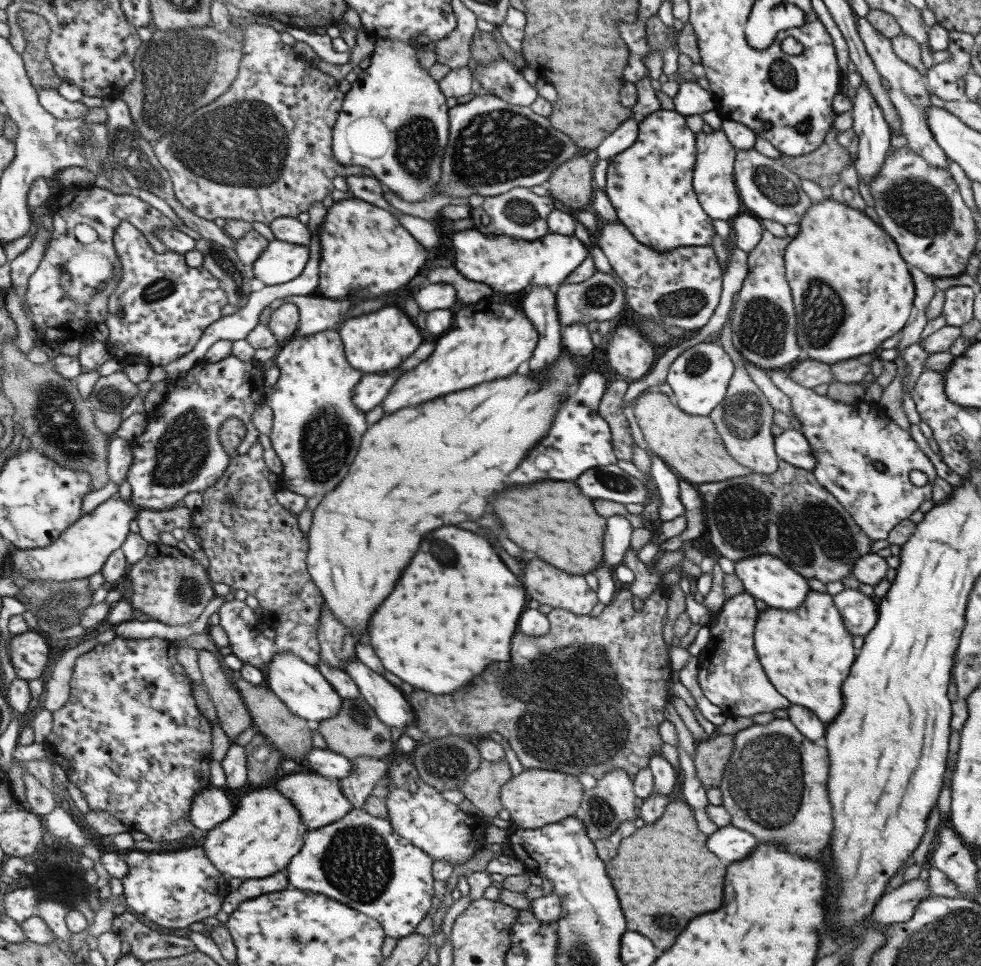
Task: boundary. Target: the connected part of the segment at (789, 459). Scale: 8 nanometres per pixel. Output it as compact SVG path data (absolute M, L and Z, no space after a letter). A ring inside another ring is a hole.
M783 430L779 436L774 437L773 449L779 462L808 471L815 466L813 450L799 431Z

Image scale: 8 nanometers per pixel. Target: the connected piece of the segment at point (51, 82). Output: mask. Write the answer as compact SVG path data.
M20 11L17 14L17 23L25 39L24 50L20 53L27 79L33 89L55 89L61 80L52 69L51 61L46 57L46 44L49 26L36 13Z

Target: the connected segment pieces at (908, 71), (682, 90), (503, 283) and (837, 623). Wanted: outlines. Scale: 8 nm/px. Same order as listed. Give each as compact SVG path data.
M856 17L856 31L865 47L867 56L872 60L876 72L882 79L889 84L888 97L890 103L896 110L898 121L900 122L900 131L905 137L906 146L909 147L916 155L921 156L932 167L946 170L946 156L941 147L935 142L934 136L929 130L926 121L926 108L931 106L929 103L929 93L925 86L925 80L919 76L916 68L903 62L892 51L890 39L885 38L880 32L877 32L865 17Z
M693 80L678 84L678 90L672 98L674 111L681 116L693 116L702 112L709 112L715 108L713 94L703 90Z
M477 229L455 231L450 237L452 241L451 254L454 258L453 266L465 278L475 282L484 282L493 292L493 298L501 299L506 294L517 294L527 286L545 285L555 288L563 284L570 272L573 272L589 253L590 243L578 239L574 234L565 236L547 233L545 236L527 242L518 238L509 238L501 234L481 234Z
M811 588L803 602L793 610L767 607L757 613L752 637L754 651L765 676L780 696L783 696L790 705L808 708L823 724L831 722L841 710L843 701L839 686L855 660L852 635L844 629L841 615L834 607L832 597Z

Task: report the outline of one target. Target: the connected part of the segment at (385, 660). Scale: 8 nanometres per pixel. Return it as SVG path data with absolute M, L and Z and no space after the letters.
M455 526L437 528L421 538L417 552L397 578L395 588L368 620L369 645L385 670L433 694L449 694L465 686L489 662L509 658L509 640L517 628L517 614L525 606L521 582L503 566L489 542Z

